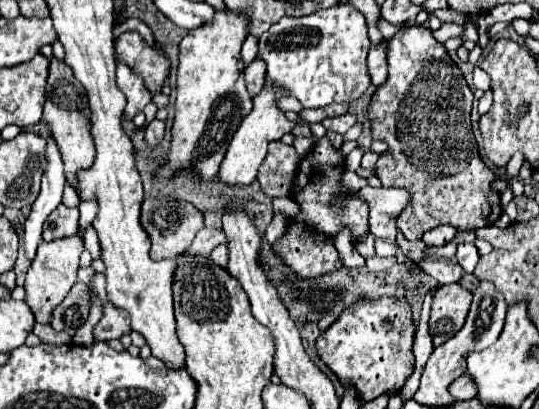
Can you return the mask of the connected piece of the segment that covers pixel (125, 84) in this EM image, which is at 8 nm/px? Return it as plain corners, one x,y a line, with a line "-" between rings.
117,62
117,86
127,96
123,120
133,122
135,114
143,112
143,108
151,102
151,92
145,88
143,80
139,80
137,74
133,74
133,70
127,68
123,62

